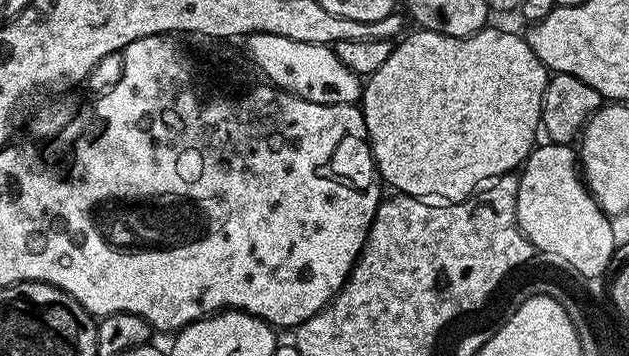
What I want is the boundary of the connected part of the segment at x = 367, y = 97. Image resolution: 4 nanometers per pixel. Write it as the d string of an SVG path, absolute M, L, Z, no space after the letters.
M487 26L471 36L445 36L439 32L425 30L414 30L414 33L412 32L403 35L394 44L392 54L388 54L387 60L384 61L384 66L380 66L380 70L376 70L376 74L367 76L364 80L360 107L368 130L374 161L378 167L378 175L387 185L390 183L394 187L391 189L395 193L403 196L437 198L442 202L464 200L473 196L487 182L493 182L500 176L505 176L521 169L530 153L534 151L536 141L539 139L537 136L540 136L542 99L546 89L548 69L542 65L540 58L536 58L536 54L532 54L532 50L525 38L519 33L517 36L514 32L505 32L502 28Z

